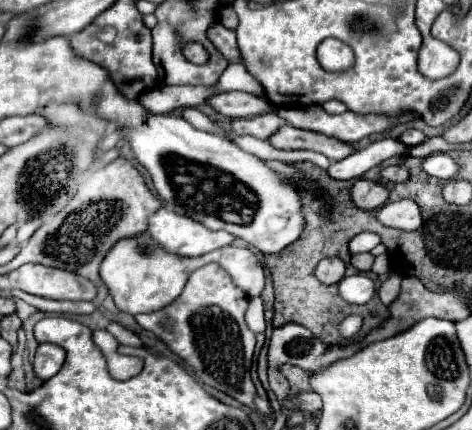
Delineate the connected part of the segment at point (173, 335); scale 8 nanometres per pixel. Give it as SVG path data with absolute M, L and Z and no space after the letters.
M206 264L190 274L180 298L158 312L138 314L136 322L140 328L154 332L176 356L192 366L200 382L256 410L256 388L250 380L256 336L244 322L246 308L248 296L232 282L228 272L218 264Z

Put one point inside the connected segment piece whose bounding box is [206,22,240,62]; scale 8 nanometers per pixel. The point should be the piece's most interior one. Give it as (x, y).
(225, 40)

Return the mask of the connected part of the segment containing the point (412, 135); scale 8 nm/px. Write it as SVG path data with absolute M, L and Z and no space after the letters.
M406 130L400 138L398 138L404 146L418 146L418 144L422 144L422 142L426 142L428 140L428 136L426 134L422 134L420 130Z

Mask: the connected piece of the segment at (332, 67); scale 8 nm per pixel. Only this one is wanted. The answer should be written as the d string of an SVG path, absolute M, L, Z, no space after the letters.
M328 38L317 48L317 59L324 70L342 72L354 64L354 53L349 46L340 40Z

